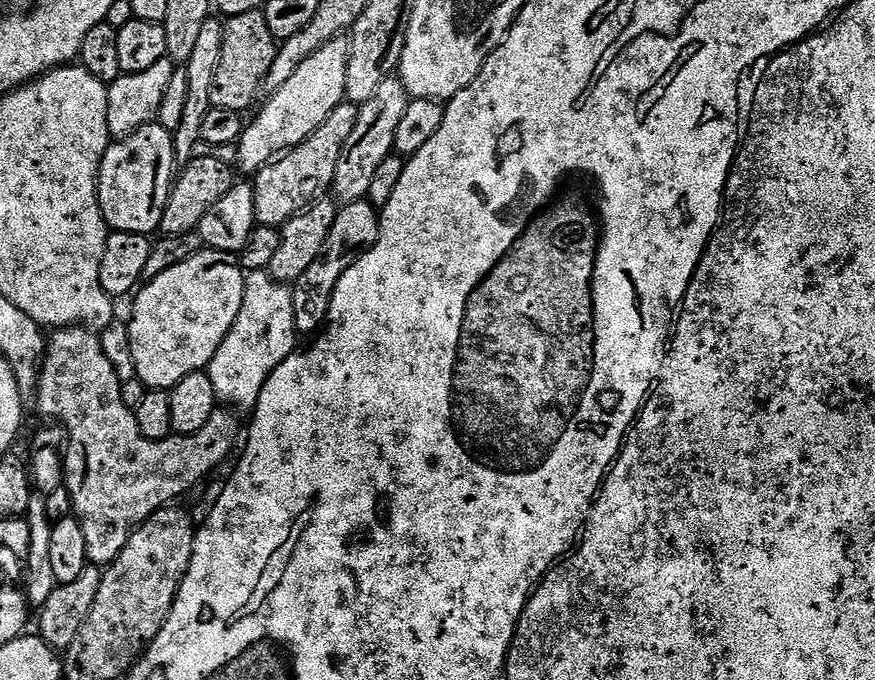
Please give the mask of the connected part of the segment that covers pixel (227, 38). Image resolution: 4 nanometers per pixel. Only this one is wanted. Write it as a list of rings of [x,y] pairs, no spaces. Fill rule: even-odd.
[[[263,11],[227,17],[222,34],[222,58],[218,61],[218,74],[214,74],[212,107],[247,113],[256,95],[261,95],[266,74],[270,74],[270,66],[274,66],[277,47],[278,41],[270,34],[270,26],[266,26]]]

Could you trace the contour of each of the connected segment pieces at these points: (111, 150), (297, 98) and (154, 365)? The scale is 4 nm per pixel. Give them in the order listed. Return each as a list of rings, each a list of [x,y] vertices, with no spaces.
[[[153,122],[134,130],[134,134],[117,139],[105,150],[97,178],[96,196],[112,232],[148,236],[159,229],[178,172],[172,137],[173,133]]]
[[[337,38],[328,40],[294,73],[294,78],[282,86],[282,90],[271,93],[267,97],[264,109],[256,116],[256,121],[249,123],[240,135],[240,168],[249,174],[255,174],[281,154],[289,152],[294,146],[306,142],[322,122],[330,118],[330,114],[345,103],[346,66],[348,65],[348,40]]]
[[[205,250],[194,254],[190,258],[186,258],[182,262],[178,262],[178,266],[170,266],[170,270],[166,270],[162,274],[158,274],[158,278],[147,281],[135,293],[134,301],[136,305],[132,308],[132,320],[127,321],[130,336],[130,354],[132,355],[133,364],[136,367],[135,379],[143,382],[150,390],[171,390],[176,387],[178,382],[182,382],[182,378],[186,378],[195,372],[203,372],[208,367],[208,363],[216,359],[218,354],[218,346],[222,346],[222,342],[226,338],[226,334],[230,334],[230,330],[234,326],[234,318],[238,318],[238,310],[242,310],[242,294],[244,293],[244,281],[246,273],[240,266],[240,261],[231,252],[214,252]]]

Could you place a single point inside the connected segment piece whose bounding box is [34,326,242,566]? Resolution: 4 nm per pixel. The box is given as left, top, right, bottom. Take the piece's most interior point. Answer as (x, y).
(118, 478)

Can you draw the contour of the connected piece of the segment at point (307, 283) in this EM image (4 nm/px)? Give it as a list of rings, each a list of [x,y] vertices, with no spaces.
[[[367,199],[345,204],[337,211],[334,226],[330,226],[330,238],[326,238],[322,246],[322,254],[318,254],[310,270],[306,270],[306,274],[302,274],[302,278],[298,278],[292,288],[294,326],[301,337],[311,337],[323,329],[330,310],[330,298],[334,298],[334,286],[338,286],[338,278],[350,270],[352,263],[362,253],[372,249],[374,242],[378,242],[379,233],[380,213]]]

